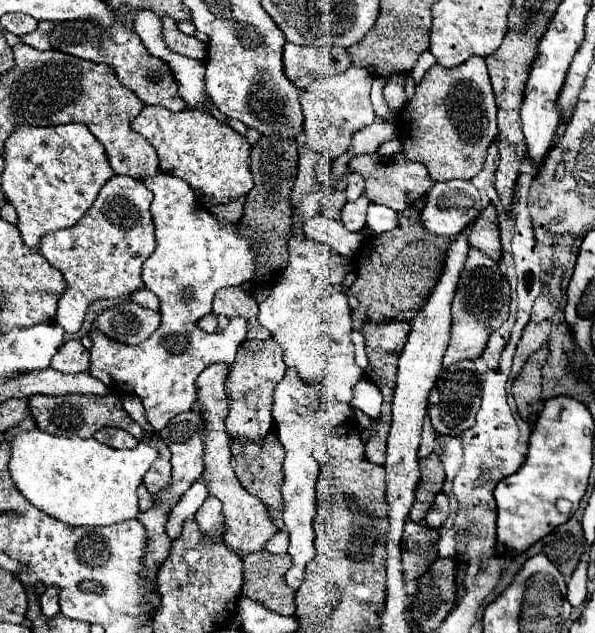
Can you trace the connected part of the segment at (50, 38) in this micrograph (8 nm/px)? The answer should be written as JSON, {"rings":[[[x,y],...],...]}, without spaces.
{"rings":[[[39,22],[35,32],[29,32],[21,36],[23,44],[29,44],[37,50],[59,50],[83,60],[91,62],[103,62],[111,66],[117,72],[117,78],[131,88],[145,104],[159,104],[169,108],[171,112],[181,112],[187,106],[183,106],[183,98],[177,94],[175,80],[171,78],[171,72],[159,58],[151,58],[147,50],[143,50],[141,39],[131,26],[121,22],[115,22],[109,30],[101,30],[93,22]]]}

